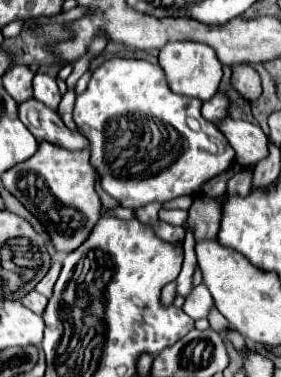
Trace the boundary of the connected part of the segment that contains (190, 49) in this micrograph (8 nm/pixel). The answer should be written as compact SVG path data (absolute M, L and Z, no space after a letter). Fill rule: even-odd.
M174 41L164 45L160 49L160 67L164 69L170 91L202 101L208 101L218 91L222 79L222 63L216 59L216 53L208 45L196 41Z

